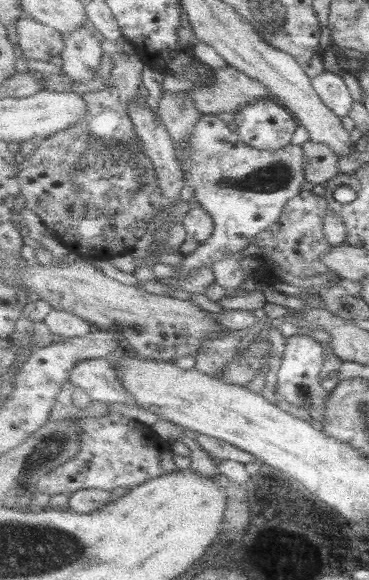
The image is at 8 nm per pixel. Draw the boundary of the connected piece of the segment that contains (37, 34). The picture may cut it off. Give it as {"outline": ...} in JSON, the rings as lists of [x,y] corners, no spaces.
{"outline":[[[29,17],[17,21],[16,33],[21,52],[27,59],[48,62],[52,56],[61,56],[66,41],[56,29]]]}

